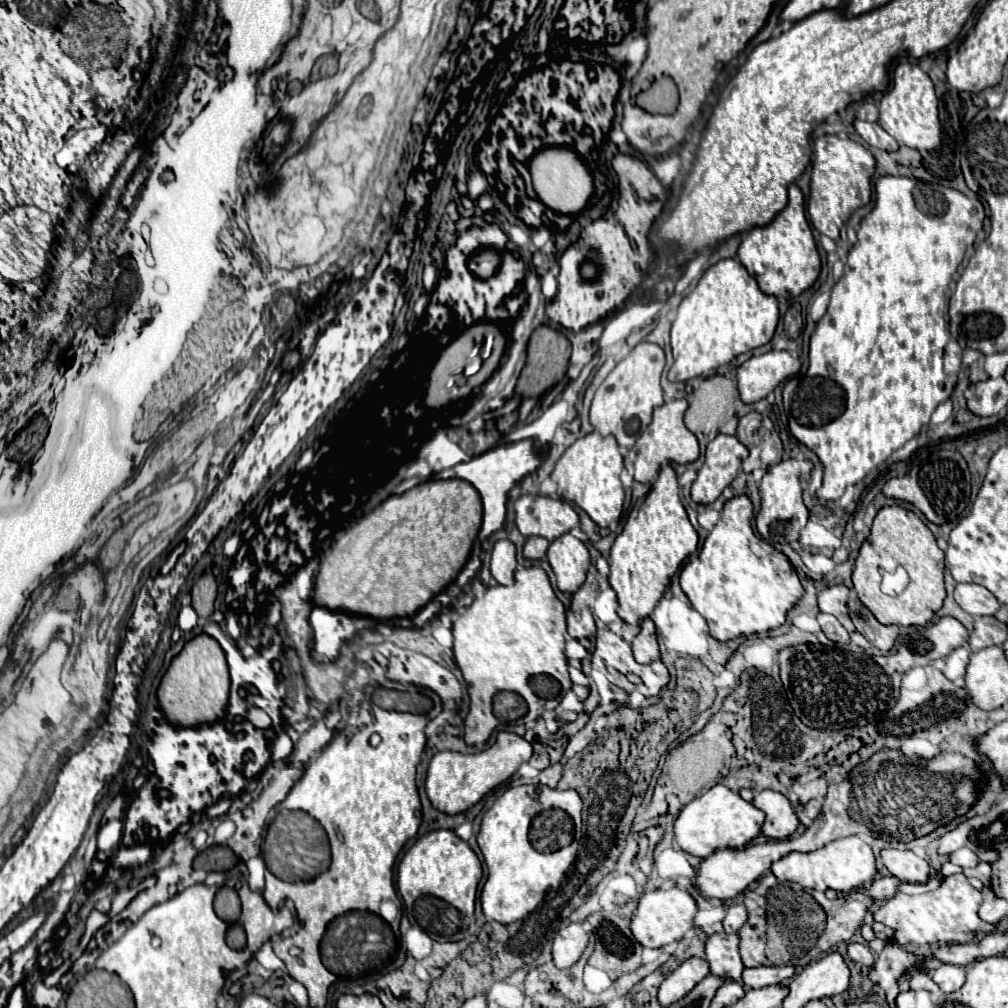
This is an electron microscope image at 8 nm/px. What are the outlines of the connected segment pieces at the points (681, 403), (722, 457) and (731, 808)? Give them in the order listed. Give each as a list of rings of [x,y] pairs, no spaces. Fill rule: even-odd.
[[[673,400],[665,402],[663,406],[653,410],[653,420],[647,426],[647,430],[637,438],[635,446],[629,450],[624,459],[624,466],[628,468],[628,462],[634,463],[633,477],[641,484],[649,484],[655,480],[657,470],[663,464],[677,462],[677,464],[689,464],[699,458],[699,442],[695,434],[691,434],[683,424],[683,414],[687,410],[687,400]]]
[[[719,434],[715,440],[711,440],[705,450],[705,462],[691,486],[693,502],[715,502],[723,488],[729,486],[735,474],[741,470],[741,462],[747,458],[747,454],[747,448],[735,436]]]
[[[717,784],[681,810],[679,818],[675,820],[675,840],[681,850],[693,856],[709,856],[719,848],[747,846],[761,832],[763,820],[765,814],[757,810],[751,802],[745,802],[739,794]]]

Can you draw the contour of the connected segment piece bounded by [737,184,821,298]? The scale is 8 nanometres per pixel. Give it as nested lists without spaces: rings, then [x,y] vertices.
[[[795,184],[789,186],[787,206],[775,216],[775,220],[769,226],[749,230],[739,246],[737,256],[745,270],[757,280],[761,292],[769,296],[795,298],[813,286],[821,270],[821,260],[817,254],[811,228],[805,220],[803,194]]]

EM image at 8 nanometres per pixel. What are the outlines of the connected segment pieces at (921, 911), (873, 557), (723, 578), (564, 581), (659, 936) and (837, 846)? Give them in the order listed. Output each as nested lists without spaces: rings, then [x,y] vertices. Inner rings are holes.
[[[953,874],[943,880],[943,884],[933,890],[919,896],[909,896],[903,892],[897,892],[893,898],[885,900],[873,914],[875,922],[881,922],[893,930],[893,940],[899,946],[927,946],[927,944],[967,944],[977,934],[991,934],[991,930],[997,930],[999,924],[983,922],[977,914],[977,908],[981,904],[981,892],[969,884],[965,874]]]
[[[903,506],[881,508],[873,520],[871,534],[863,542],[863,548],[857,556],[857,564],[853,570],[853,584],[859,600],[875,614],[875,618],[881,624],[925,626],[943,606],[945,600],[943,550],[937,546],[933,532],[911,510]],[[881,554],[889,554],[893,556],[895,562],[901,564],[893,573],[883,569],[882,581],[879,576]]]
[[[747,496],[725,502],[721,520],[705,538],[695,562],[681,570],[681,588],[693,608],[707,620],[709,632],[717,640],[731,640],[779,628],[787,612],[803,596],[803,586],[789,558],[751,530],[753,504]]]
[[[563,534],[549,544],[547,560],[555,572],[557,586],[561,592],[577,592],[583,582],[587,568],[591,564],[589,550],[585,544],[571,534]]]
[[[669,888],[669,890],[645,892],[631,918],[631,932],[641,946],[663,948],[675,940],[681,940],[683,934],[693,928],[695,912],[697,912],[697,904],[685,890]]]
[[[847,836],[847,838],[833,840],[815,852],[807,852],[807,854],[791,852],[789,856],[773,862],[771,872],[775,874],[775,878],[797,882],[803,888],[815,888],[821,892],[825,892],[827,888],[833,888],[837,892],[847,894],[853,888],[859,888],[865,882],[873,880],[877,874],[877,868],[875,868],[875,856],[871,852],[871,846],[865,844],[859,836]]]

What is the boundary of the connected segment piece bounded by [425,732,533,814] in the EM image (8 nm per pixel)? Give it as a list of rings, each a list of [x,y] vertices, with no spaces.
[[[499,732],[497,740],[491,748],[479,754],[459,754],[459,752],[437,752],[431,758],[427,768],[425,790],[433,804],[443,814],[461,814],[473,804],[477,804],[487,792],[503,784],[511,774],[531,758],[533,748],[521,736],[513,732]]]

